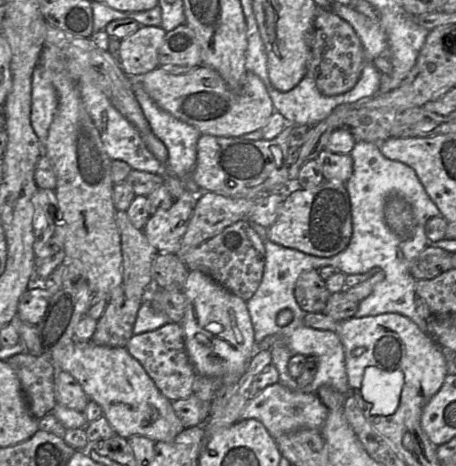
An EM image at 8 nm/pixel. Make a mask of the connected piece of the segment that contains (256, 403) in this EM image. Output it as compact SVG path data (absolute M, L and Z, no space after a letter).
M280 383L267 386L258 396L250 398L240 414L239 420L255 419L260 421L269 434L276 440L281 435L298 429L321 431L329 409L317 394L292 391Z

